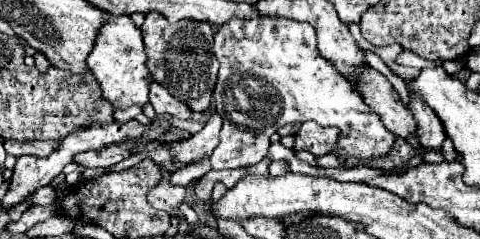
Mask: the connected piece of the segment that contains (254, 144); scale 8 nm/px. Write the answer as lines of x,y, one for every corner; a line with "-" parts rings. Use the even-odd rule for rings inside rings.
261,16
249,20
231,18
217,30
213,52
221,64
213,98
217,114
223,118
223,128
219,134
221,142
211,154
213,170
245,168
261,162
269,150
269,136
277,132
277,126
291,122
305,122
305,120
337,126
341,130
337,150
317,158
317,168
353,168
359,166
363,158
365,160
379,158
393,148
397,136
383,126
381,118
363,102
361,94
345,78
341,78
341,74
333,68
329,60
325,60
319,54
313,26
273,16
-
341,160
345,160
347,164
341,166

